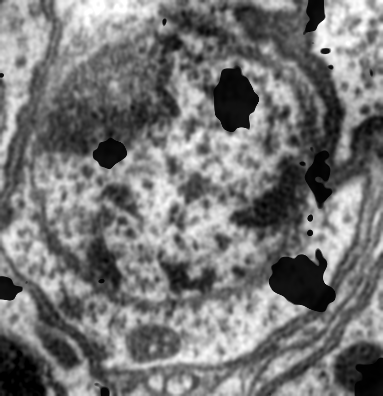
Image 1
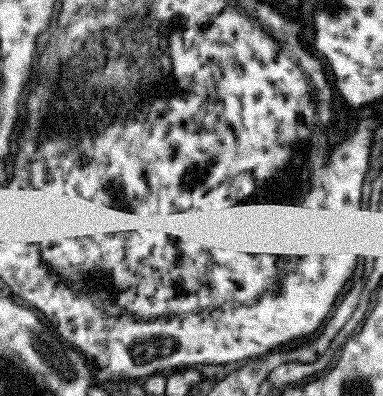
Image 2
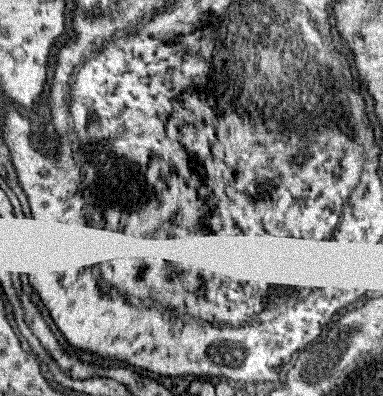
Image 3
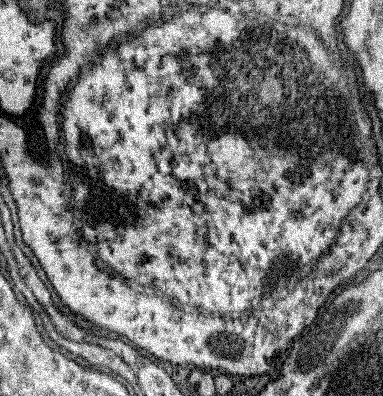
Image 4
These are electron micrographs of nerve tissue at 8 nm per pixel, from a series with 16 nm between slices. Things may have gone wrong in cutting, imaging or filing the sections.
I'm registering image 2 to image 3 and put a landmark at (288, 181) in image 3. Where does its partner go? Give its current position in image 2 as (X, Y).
(93, 183)

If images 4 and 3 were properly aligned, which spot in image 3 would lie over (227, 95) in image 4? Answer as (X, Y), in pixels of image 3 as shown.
(229, 64)

